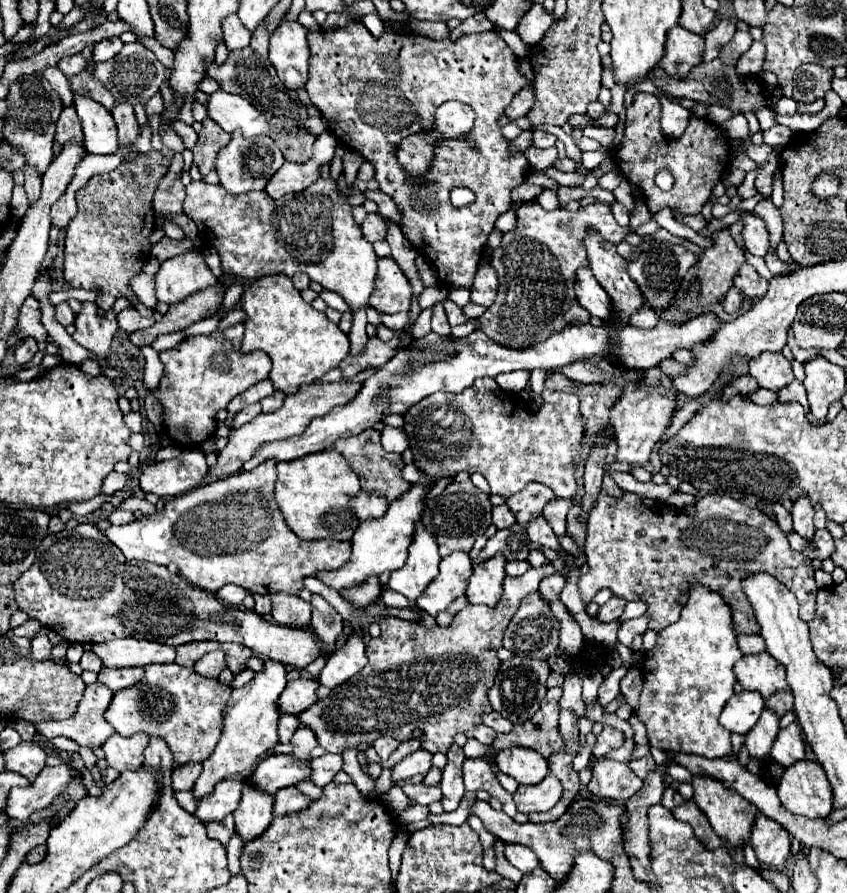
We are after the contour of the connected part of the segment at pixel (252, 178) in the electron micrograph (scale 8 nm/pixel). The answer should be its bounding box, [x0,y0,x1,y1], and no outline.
[216,132,284,194]

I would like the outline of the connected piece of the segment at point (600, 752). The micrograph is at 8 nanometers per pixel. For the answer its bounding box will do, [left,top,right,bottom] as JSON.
[592,726,624,758]

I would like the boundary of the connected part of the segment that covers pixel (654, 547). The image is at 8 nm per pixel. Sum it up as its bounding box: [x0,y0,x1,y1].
[580,492,818,634]

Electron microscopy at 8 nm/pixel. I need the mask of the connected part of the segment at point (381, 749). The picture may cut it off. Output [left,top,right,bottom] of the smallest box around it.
[372,736,398,762]

